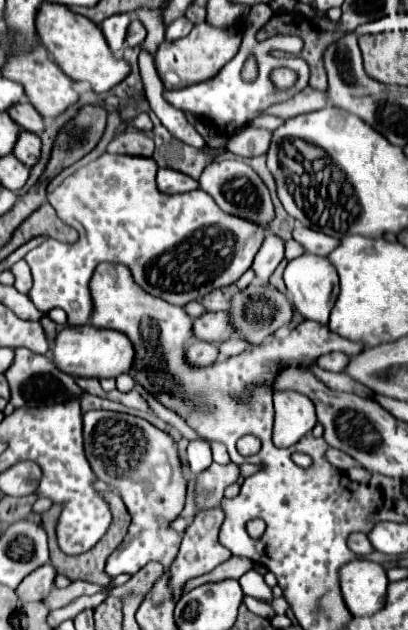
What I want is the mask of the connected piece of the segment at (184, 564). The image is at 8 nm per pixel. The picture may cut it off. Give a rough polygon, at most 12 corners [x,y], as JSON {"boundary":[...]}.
{"boundary":[[204,509],[168,569],[176,591],[232,553],[218,541],[224,511]]}

